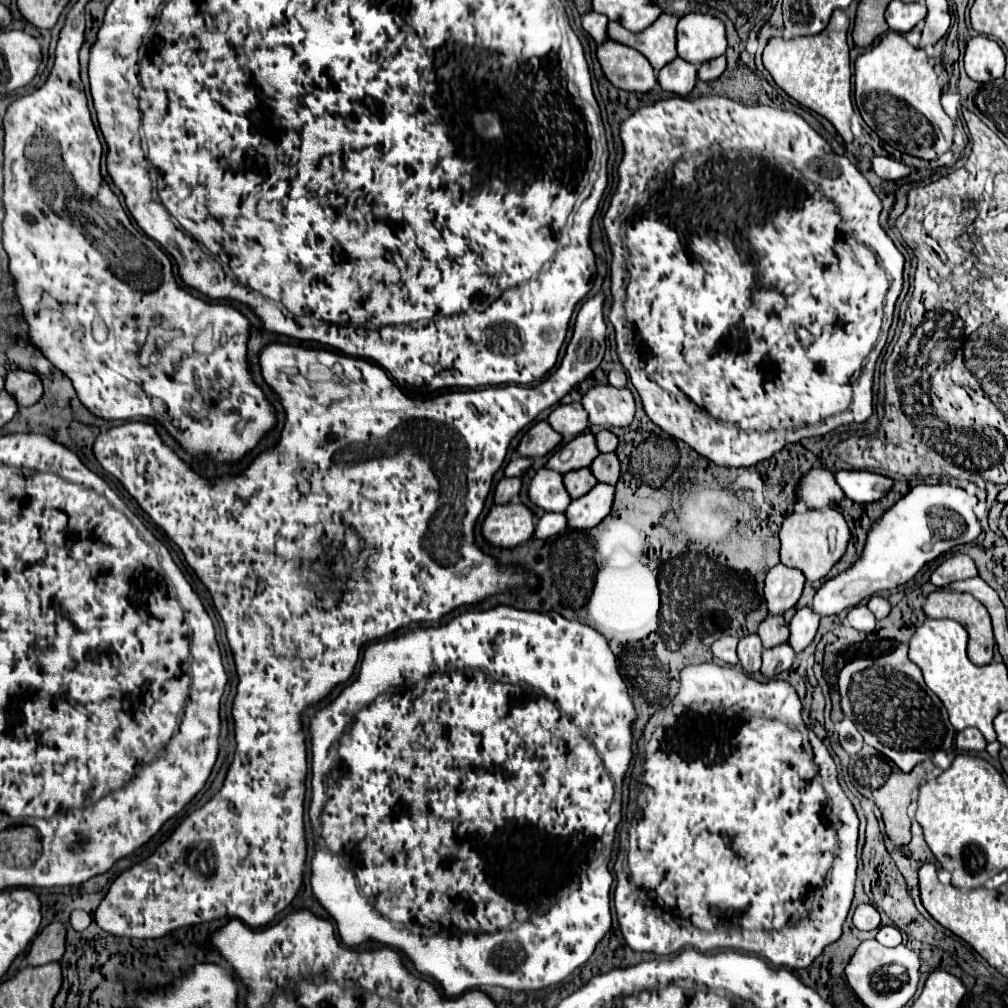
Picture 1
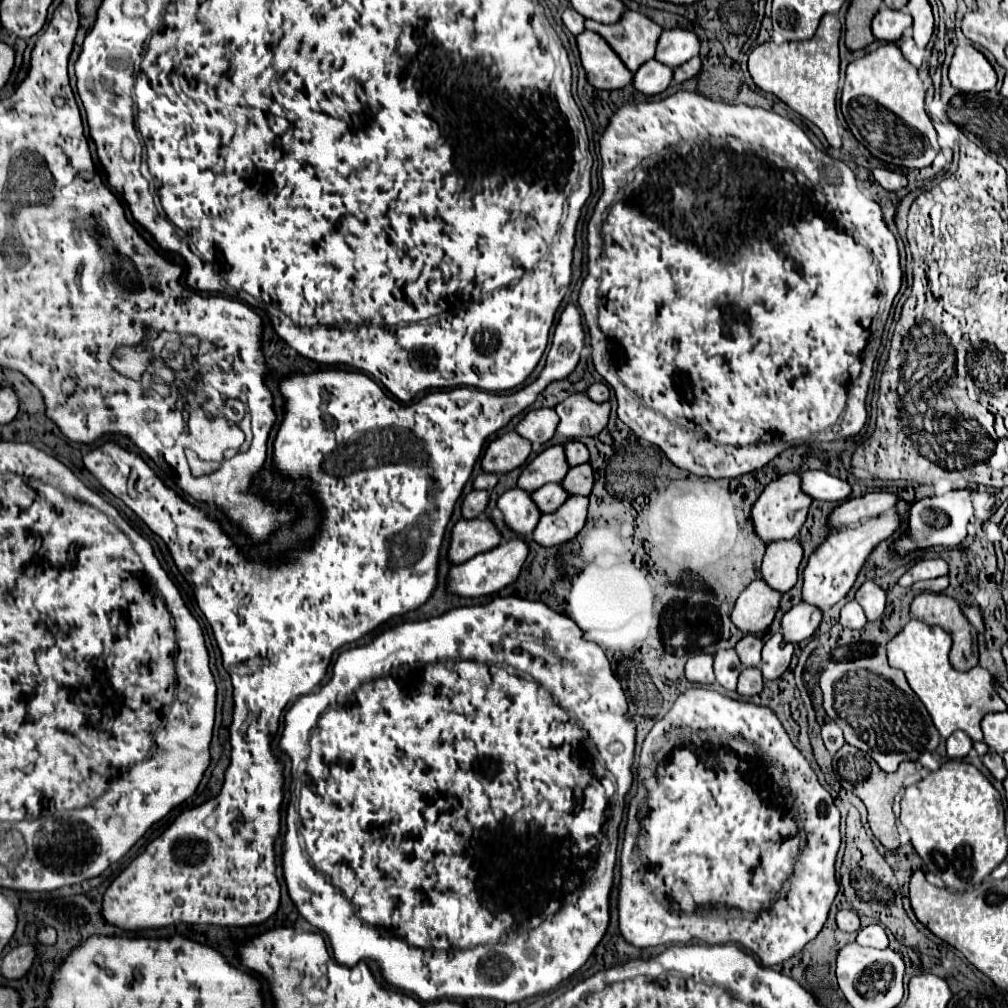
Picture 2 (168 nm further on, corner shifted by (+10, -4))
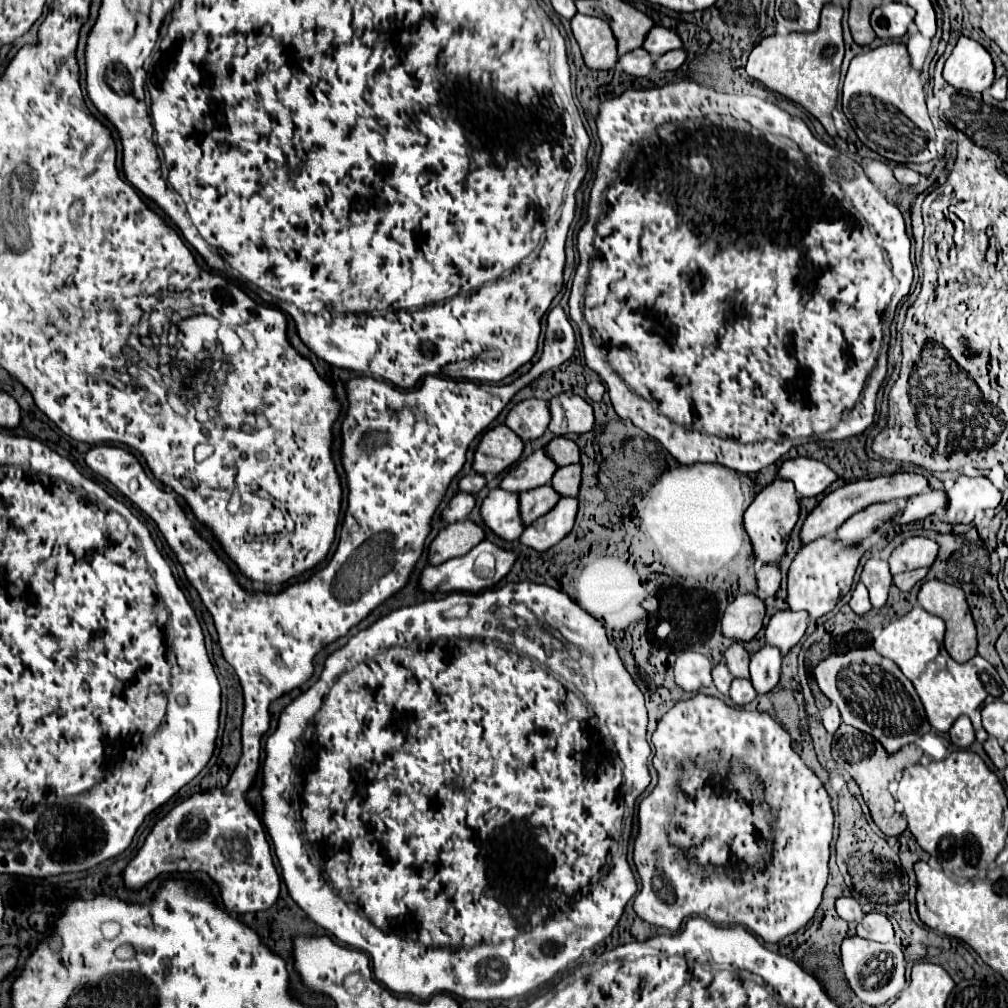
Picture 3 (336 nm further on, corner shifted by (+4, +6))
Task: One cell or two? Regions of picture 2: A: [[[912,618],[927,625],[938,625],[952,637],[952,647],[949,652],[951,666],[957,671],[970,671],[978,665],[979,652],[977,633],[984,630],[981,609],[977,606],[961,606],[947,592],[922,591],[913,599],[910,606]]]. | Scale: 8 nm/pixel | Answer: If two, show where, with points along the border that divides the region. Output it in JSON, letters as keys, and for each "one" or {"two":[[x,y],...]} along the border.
{"A":{"two":[[961,606],[961,611],[976,633]]}}

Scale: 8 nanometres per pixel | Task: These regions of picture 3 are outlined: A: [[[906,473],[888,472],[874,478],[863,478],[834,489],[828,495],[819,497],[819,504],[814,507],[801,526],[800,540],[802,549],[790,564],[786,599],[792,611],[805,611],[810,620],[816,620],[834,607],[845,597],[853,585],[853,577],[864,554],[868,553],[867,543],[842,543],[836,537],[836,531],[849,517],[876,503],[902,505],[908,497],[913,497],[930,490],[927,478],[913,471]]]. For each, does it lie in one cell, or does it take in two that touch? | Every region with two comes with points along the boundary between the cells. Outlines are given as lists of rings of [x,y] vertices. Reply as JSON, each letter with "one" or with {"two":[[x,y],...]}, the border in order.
{"A":{"two":[[835,534],[826,534],[811,542],[807,542],[803,546]]}}

